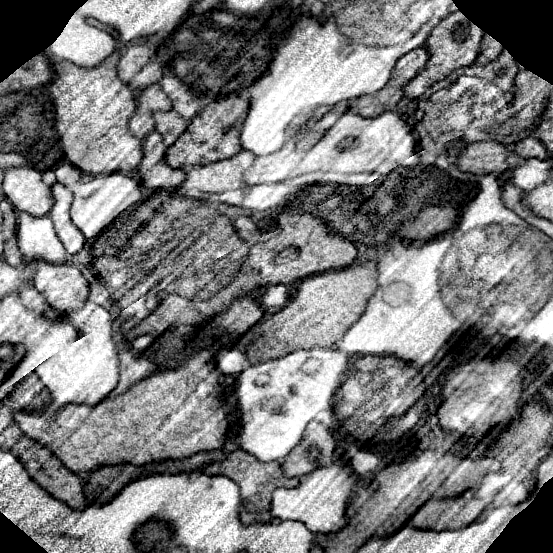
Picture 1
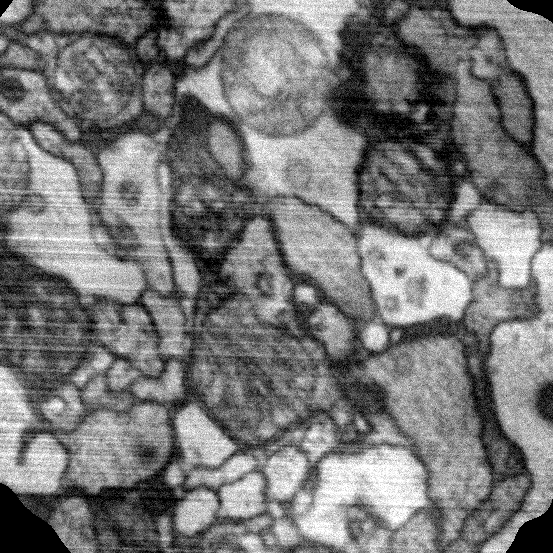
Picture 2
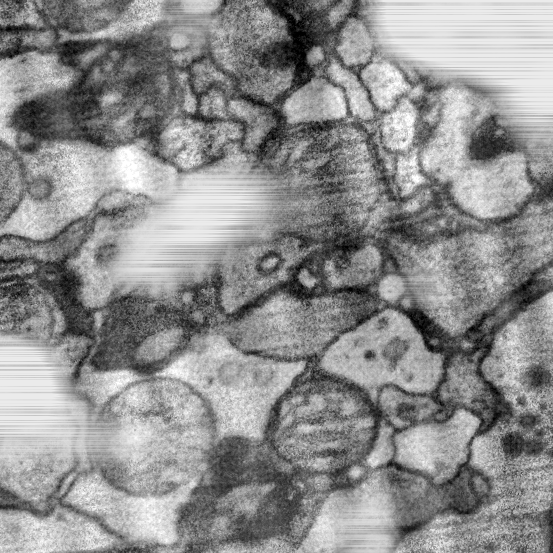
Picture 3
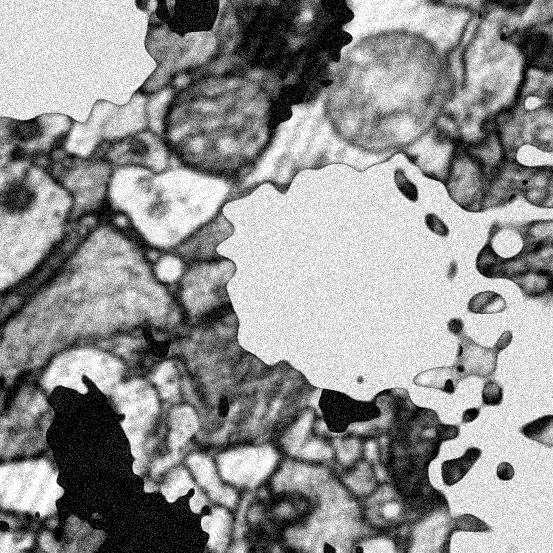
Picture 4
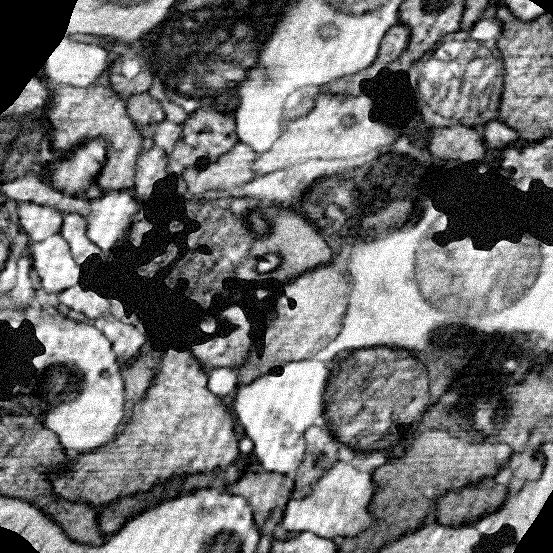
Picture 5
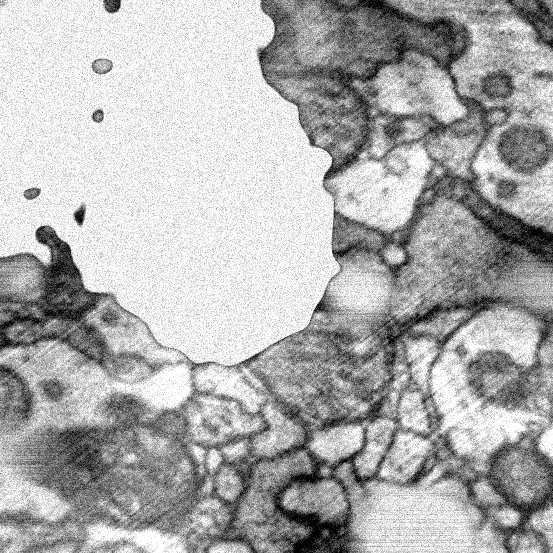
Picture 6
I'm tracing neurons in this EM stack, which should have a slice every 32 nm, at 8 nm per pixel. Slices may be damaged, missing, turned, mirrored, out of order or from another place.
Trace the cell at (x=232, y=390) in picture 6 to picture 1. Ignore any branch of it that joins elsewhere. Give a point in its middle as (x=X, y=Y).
(x=224, y=175)

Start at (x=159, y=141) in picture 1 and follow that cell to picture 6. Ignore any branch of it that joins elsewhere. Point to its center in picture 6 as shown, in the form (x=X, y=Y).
(x=281, y=432)

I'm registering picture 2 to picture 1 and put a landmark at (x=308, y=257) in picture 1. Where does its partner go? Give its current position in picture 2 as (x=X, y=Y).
(x=267, y=264)

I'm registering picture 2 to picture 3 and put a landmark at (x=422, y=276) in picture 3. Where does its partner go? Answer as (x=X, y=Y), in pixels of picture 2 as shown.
(x=393, y=366)

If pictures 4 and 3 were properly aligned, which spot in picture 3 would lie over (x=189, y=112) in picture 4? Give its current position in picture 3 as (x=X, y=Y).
(x=352, y=440)

